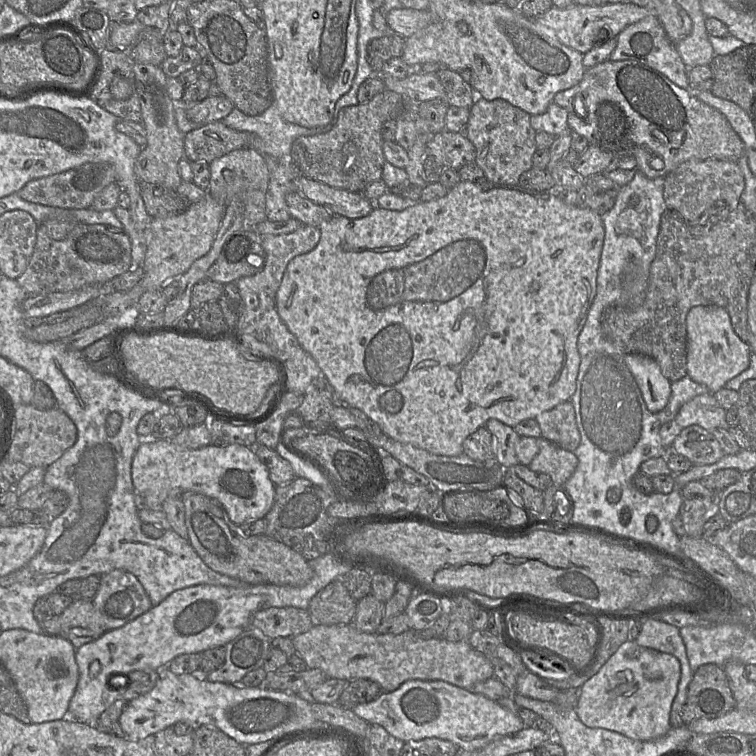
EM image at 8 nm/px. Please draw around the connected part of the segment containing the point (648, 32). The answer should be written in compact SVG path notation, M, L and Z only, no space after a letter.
M649 15L642 20L624 28L618 34L617 45L611 53L609 60L636 60L665 75L677 86L689 89L688 70L683 63L677 48L668 37L659 19L654 15Z

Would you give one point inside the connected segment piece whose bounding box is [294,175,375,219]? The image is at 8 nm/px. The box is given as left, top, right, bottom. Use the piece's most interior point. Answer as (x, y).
(339, 202)

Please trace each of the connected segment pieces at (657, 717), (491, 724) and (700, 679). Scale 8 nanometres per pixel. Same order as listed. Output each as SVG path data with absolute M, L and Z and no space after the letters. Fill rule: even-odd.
M627 640L583 685L576 713L590 728L603 728L629 738L649 741L672 727L670 711L681 678L681 664L672 654Z
M407 680L395 691L382 692L375 700L354 706L352 711L369 724L381 725L404 742L435 737L448 740L465 751L478 750L496 736L524 729L519 715L497 701L441 680Z
M716 664L700 666L694 672L681 710L684 725L700 718L722 717L734 708L736 701L723 667Z

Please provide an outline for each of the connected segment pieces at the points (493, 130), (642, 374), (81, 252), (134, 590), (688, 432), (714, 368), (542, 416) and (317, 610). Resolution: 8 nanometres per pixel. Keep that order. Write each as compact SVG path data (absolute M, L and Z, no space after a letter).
M475 99L463 133L475 147L474 163L484 172L487 183L517 185L520 176L532 168L537 132L530 124L530 117L530 114L502 99Z
M627 353L625 364L635 378L647 408L659 412L667 405L671 395L671 382L662 374L658 363L650 357Z
M75 223L68 236L54 240L47 234L44 224L38 225L36 244L26 270L16 280L28 295L41 295L52 292L66 292L82 287L110 281L132 269L131 241L122 229L106 224Z
M120 569L100 576L100 587L92 602L105 631L121 628L153 607L137 577Z
M698 425L683 428L675 438L671 451L685 456L694 465L710 465L724 456L713 433Z
M718 306L692 307L686 316L687 374L695 382L706 386L710 393L745 371L750 364L751 350L734 332L728 312Z
M571 400L538 414L535 419L540 426L542 438L570 452L574 452L580 444L581 436Z
M336 579L311 599L307 610L314 625L350 624L353 623L357 603L342 579Z

